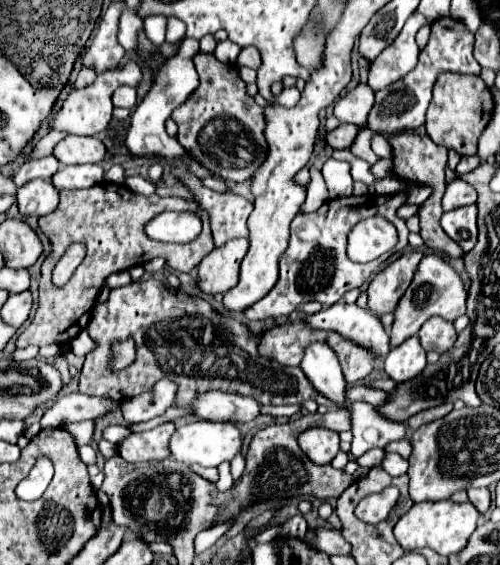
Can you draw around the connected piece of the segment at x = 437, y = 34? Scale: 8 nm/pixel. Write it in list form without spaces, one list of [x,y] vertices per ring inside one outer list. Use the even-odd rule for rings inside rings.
[[[453,18],[435,20],[431,24],[431,40],[429,40],[427,48],[421,50],[421,54],[419,54],[419,64],[415,66],[413,72],[409,72],[407,76],[403,76],[395,84],[391,84],[375,94],[375,106],[369,114],[369,122],[359,132],[359,136],[355,138],[353,146],[349,150],[355,156],[373,164],[379,160],[375,156],[375,152],[371,150],[371,142],[369,142],[373,134],[377,134],[377,132],[379,134],[395,134],[395,132],[403,132],[403,130],[417,130],[419,126],[423,126],[425,112],[431,102],[433,84],[437,82],[437,76],[441,72],[461,72],[461,74],[479,76],[481,66],[473,56],[473,46],[475,46],[475,36],[467,30],[465,24],[461,24],[459,20],[453,20]]]

